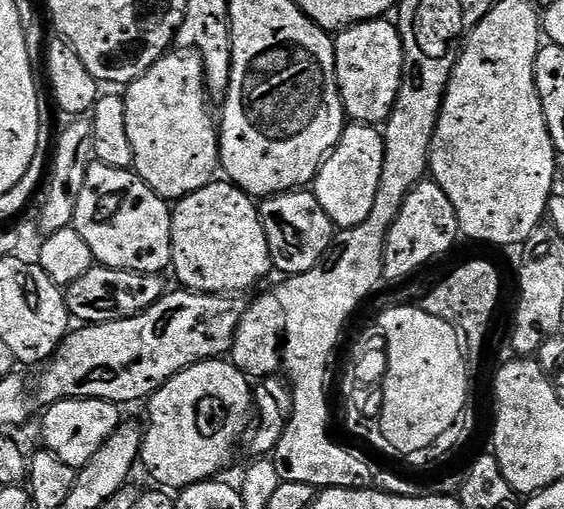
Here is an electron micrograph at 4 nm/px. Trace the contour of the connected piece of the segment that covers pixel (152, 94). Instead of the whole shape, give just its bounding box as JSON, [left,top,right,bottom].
[125,50,220,202]

